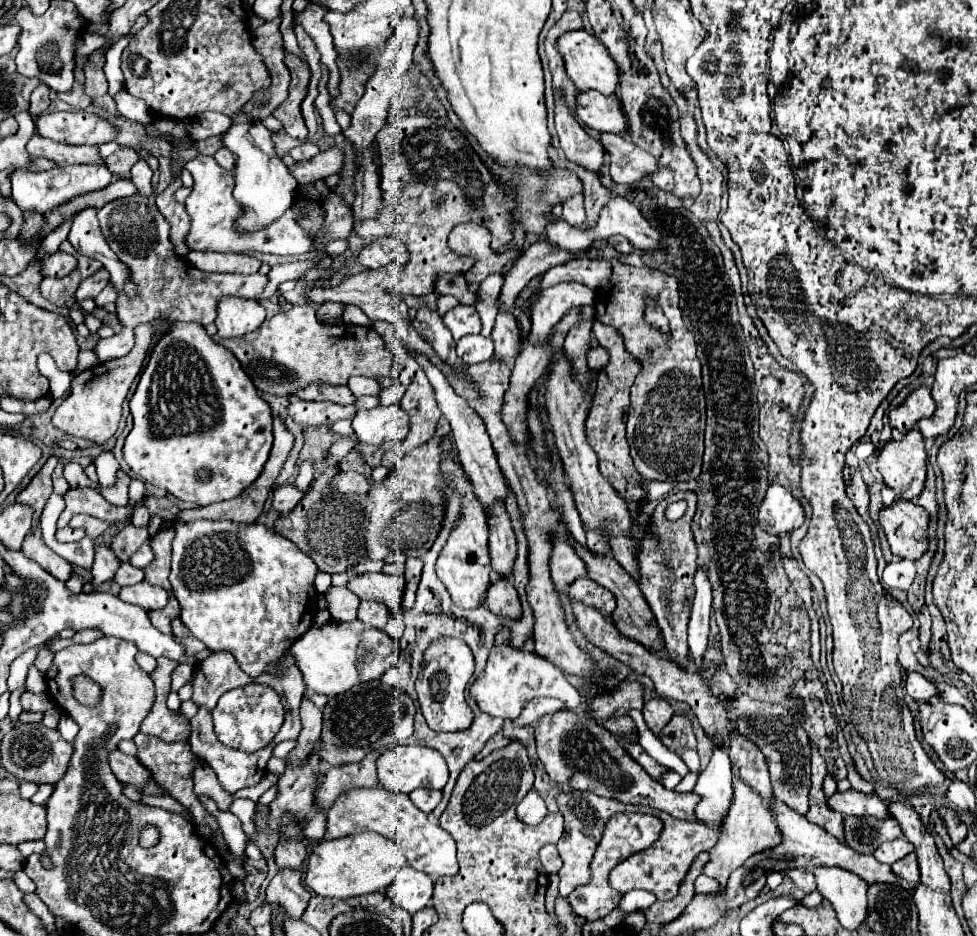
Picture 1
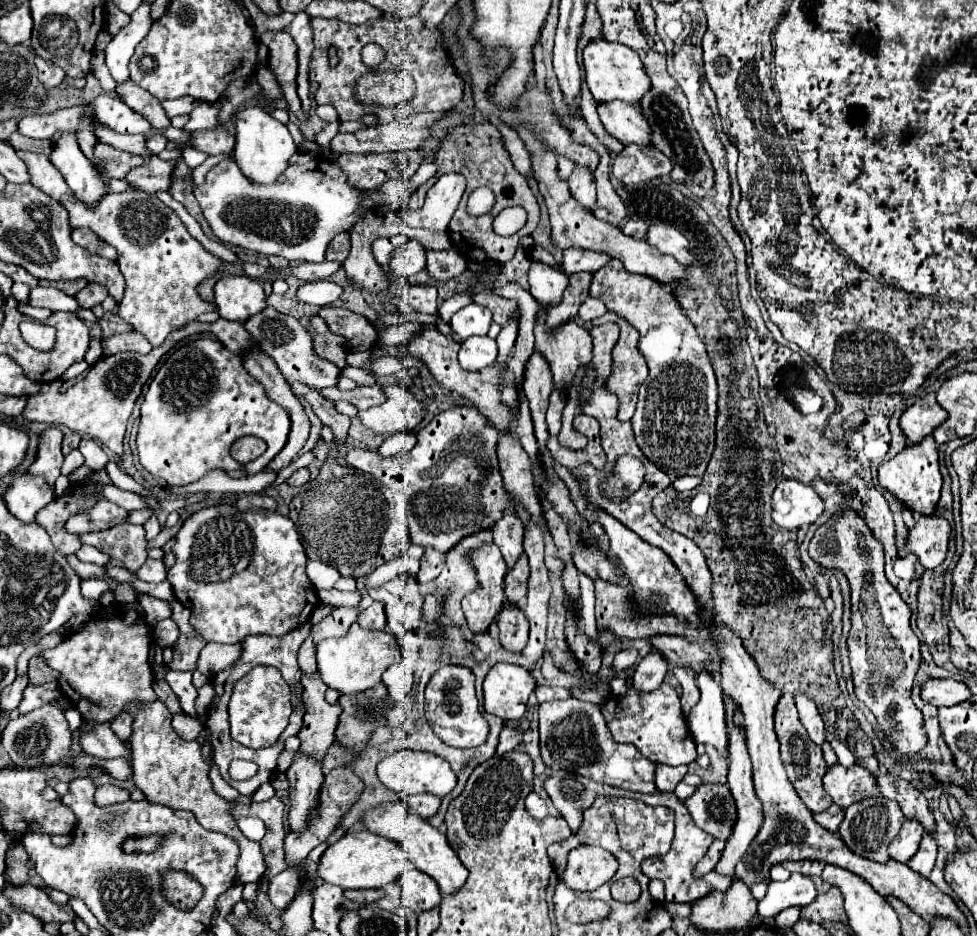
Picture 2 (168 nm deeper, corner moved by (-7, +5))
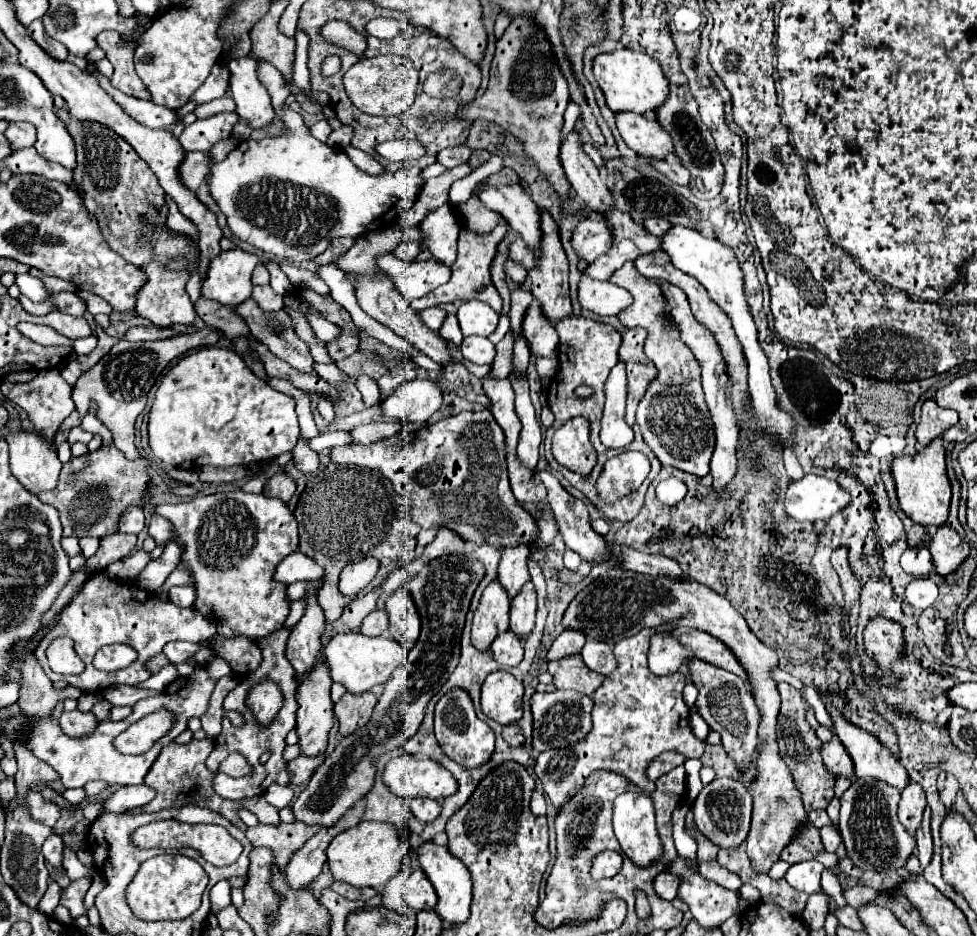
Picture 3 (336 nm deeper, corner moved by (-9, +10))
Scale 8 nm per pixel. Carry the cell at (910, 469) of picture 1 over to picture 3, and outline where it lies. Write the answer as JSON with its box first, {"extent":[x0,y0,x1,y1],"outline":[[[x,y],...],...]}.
{"extent":[890,439,950,527],"outline":[[[934,439],[928,443],[922,451],[916,455],[902,455],[892,459],[890,463],[892,479],[896,485],[896,495],[900,501],[902,511],[914,519],[916,523],[928,527],[928,525],[942,525],[948,517],[948,505],[950,505],[950,481],[946,475],[946,463],[944,463],[944,445],[942,439]]]}

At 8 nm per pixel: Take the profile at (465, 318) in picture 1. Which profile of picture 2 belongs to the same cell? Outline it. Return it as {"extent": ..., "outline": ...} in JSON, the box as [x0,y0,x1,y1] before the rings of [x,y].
{"extent":[452,304,492,338],"outline":[[[468,304],[464,308],[460,308],[454,316],[452,316],[452,330],[462,338],[470,338],[474,334],[486,334],[488,328],[492,324],[492,314],[486,306],[480,304]]]}

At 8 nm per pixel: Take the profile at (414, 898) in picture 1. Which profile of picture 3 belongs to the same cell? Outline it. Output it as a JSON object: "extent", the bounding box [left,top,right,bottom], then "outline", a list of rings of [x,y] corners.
{"extent":[404,871,438,911],"outline":[[[414,871],[404,885],[404,901],[408,903],[408,907],[422,911],[422,909],[434,909],[438,903],[438,895],[434,893],[432,883],[428,881],[428,877],[424,875],[424,871]]]}

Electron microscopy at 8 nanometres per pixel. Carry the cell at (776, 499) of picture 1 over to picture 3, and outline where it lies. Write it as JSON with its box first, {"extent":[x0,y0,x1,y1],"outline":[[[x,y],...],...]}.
{"extent":[784,475,848,521],"outline":[[[804,475],[786,489],[784,509],[796,521],[824,521],[848,505],[848,495],[836,481],[818,475]]]}

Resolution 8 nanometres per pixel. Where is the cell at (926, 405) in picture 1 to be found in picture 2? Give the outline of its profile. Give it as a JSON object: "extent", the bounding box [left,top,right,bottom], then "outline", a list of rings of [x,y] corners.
{"extent":[900,394,948,444],"outline":[[[926,394],[916,400],[908,410],[904,410],[900,418],[900,428],[908,436],[910,444],[922,442],[922,438],[930,436],[944,420],[948,418],[946,410],[936,402],[934,394]]]}

